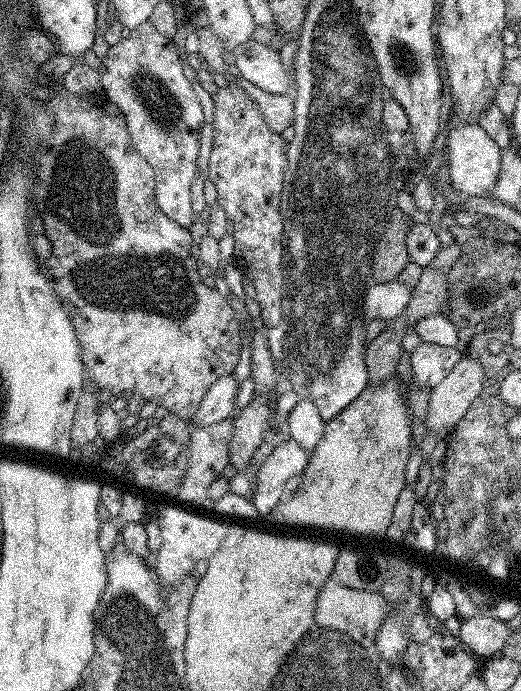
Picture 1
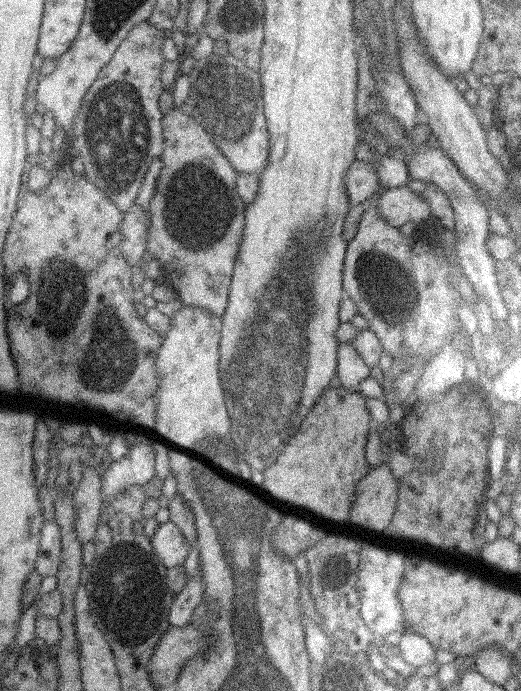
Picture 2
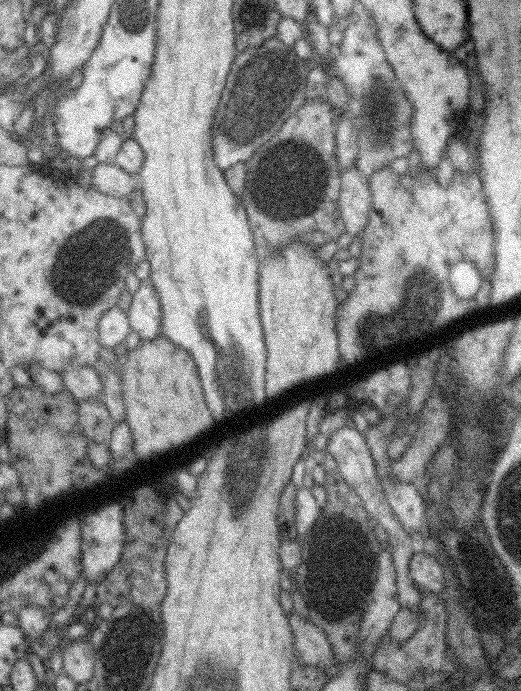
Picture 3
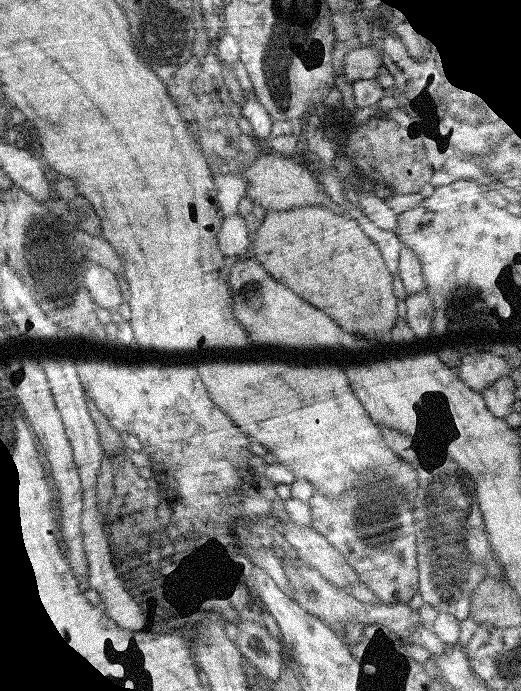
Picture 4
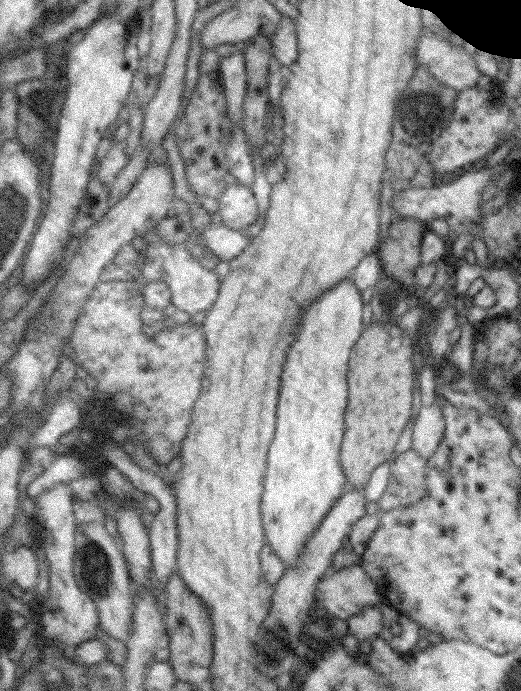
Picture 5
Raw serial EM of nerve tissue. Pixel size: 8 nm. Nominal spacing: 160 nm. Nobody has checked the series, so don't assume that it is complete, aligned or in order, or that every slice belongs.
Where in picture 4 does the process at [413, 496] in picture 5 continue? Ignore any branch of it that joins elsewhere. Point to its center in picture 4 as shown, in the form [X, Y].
[418, 312]

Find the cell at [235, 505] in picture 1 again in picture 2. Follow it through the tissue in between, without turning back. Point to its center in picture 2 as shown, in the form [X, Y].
[168, 546]

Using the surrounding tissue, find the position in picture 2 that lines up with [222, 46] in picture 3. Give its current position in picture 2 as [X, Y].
[267, 58]

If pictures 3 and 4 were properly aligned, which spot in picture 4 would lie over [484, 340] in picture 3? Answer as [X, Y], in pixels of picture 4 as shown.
[98, 488]

